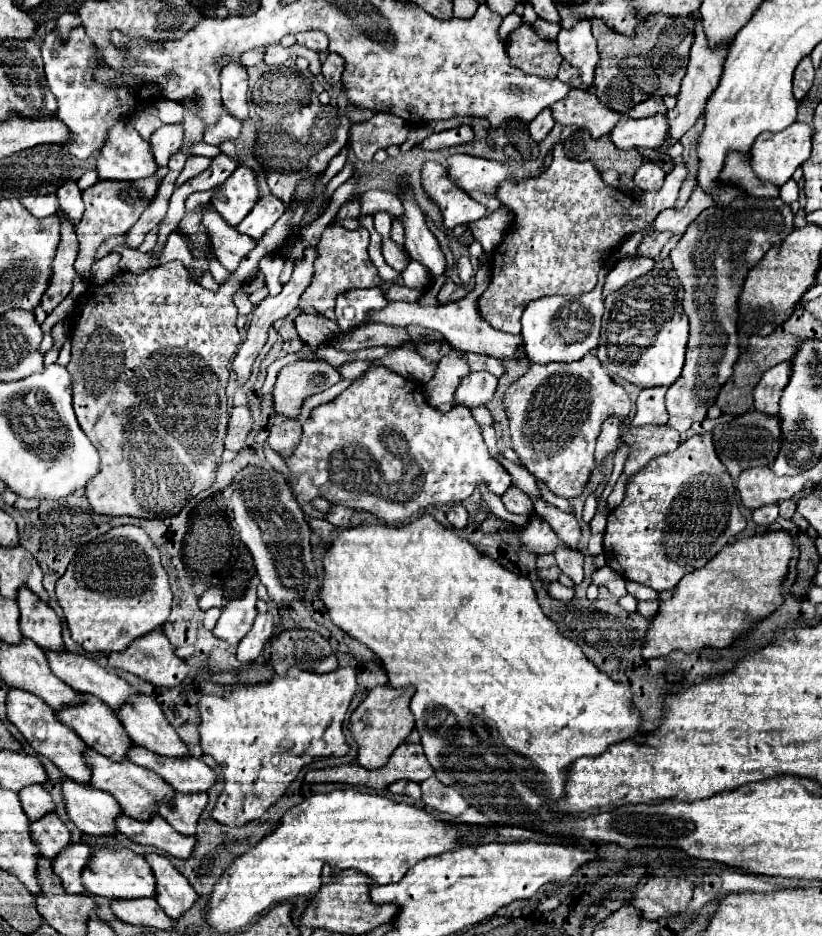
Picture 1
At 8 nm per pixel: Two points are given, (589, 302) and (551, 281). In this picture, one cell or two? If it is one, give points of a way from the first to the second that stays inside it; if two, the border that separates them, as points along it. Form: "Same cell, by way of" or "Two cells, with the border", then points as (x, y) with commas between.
Two cells, with the border (521, 334), (521, 316), (526, 305), (545, 296), (583, 295), (597, 287), (598, 279)

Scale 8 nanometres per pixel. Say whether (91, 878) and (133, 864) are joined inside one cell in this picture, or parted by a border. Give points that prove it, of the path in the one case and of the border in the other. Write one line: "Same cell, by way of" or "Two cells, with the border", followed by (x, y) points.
Same cell, by way of (122, 879)

